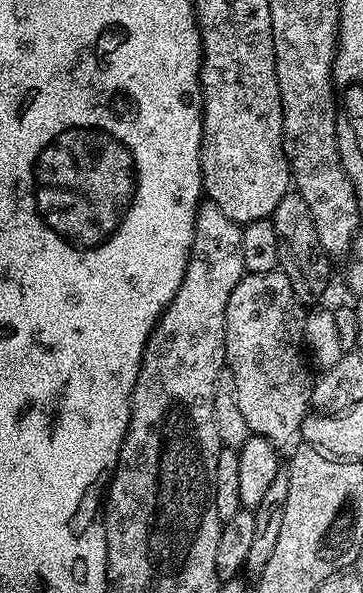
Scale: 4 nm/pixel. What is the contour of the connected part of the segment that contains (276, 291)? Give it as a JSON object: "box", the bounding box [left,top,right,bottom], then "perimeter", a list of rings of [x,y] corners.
{"box":[225,271,311,443],"perimeter":[[[280,271],[246,273],[235,291],[231,291],[231,299],[227,299],[225,364],[235,379],[239,408],[243,410],[243,419],[247,419],[250,434],[265,437],[274,443],[296,438],[301,432],[302,423],[311,412],[310,366],[303,348],[306,312],[306,306],[291,287],[291,279],[287,279],[287,275]]]}

